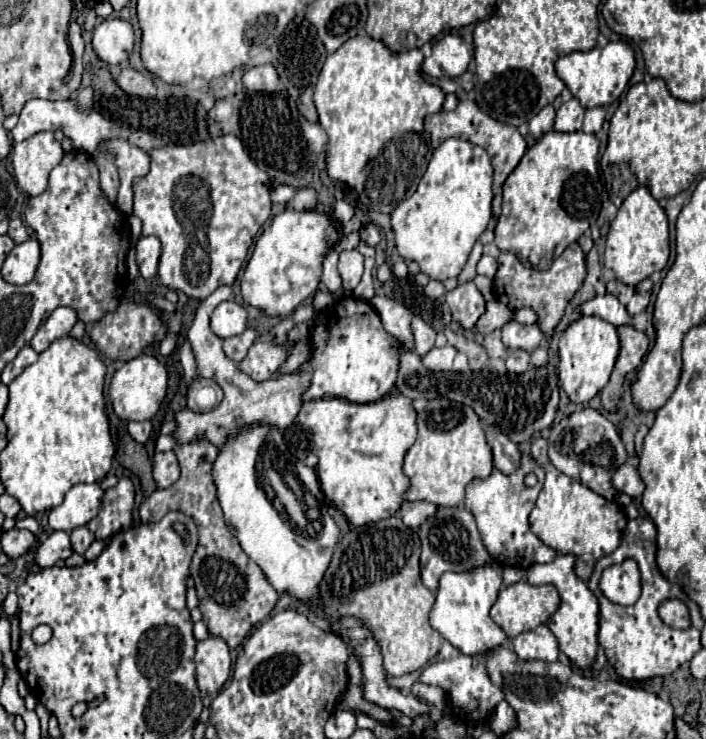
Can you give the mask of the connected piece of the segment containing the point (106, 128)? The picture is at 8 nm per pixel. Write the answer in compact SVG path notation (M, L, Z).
M30 99L24 105L22 113L20 113L18 125L12 129L12 137L14 137L14 143L18 143L18 141L24 141L24 139L32 137L34 133L56 131L56 129L62 129L64 135L72 139L74 149L80 149L80 151L86 151L86 153L94 153L94 149L100 145L102 139L118 139L118 137L122 137L122 131L120 131L120 127L114 121L106 119L94 107L78 109L78 103L74 99L66 99L66 101Z

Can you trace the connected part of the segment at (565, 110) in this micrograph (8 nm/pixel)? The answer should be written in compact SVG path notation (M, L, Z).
M570 99L568 103L564 103L558 113L556 113L556 123L554 123L554 131L562 131L562 133L572 133L572 131L580 131L582 129L582 119L584 119L586 109L580 105L578 99Z

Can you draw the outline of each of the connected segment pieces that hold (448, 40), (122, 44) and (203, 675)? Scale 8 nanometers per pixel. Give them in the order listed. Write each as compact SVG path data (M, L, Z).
M448 33L434 43L432 55L424 59L422 71L430 77L458 77L464 75L468 63L474 59L474 47L468 45L460 35Z
M104 19L92 37L96 55L110 65L126 65L134 51L134 29L122 19Z
M218 637L198 641L194 663L196 681L204 693L218 693L230 678L230 651L228 645Z

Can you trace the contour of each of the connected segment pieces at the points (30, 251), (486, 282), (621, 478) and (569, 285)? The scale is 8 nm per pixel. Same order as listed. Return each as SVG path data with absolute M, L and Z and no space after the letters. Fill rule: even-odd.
M28 239L16 245L12 253L6 257L2 275L8 283L26 285L34 279L38 263L40 263L40 243L36 239Z
M478 275L478 277L474 279L474 283L476 283L478 291L484 295L484 299L486 299L486 301L492 301L492 299L494 299L494 295L492 295L492 281L490 281L488 277Z
M624 463L624 465L614 473L612 485L614 485L620 493L626 493L626 495L630 495L630 497L634 497L634 499L642 497L642 493L644 493L644 483L642 483L642 477L640 477L638 469L632 467L632 465L628 465L628 463Z
M570 243L560 257L554 259L554 263L546 271L530 269L520 263L520 259L512 253L500 253L498 257L498 273L494 277L494 293L500 303L504 303L508 309L516 311L516 303L524 307L532 307L538 313L538 327L546 337L552 335L554 327L564 315L564 309L568 301L574 297L574 293L582 287L586 279L586 257L578 243Z

